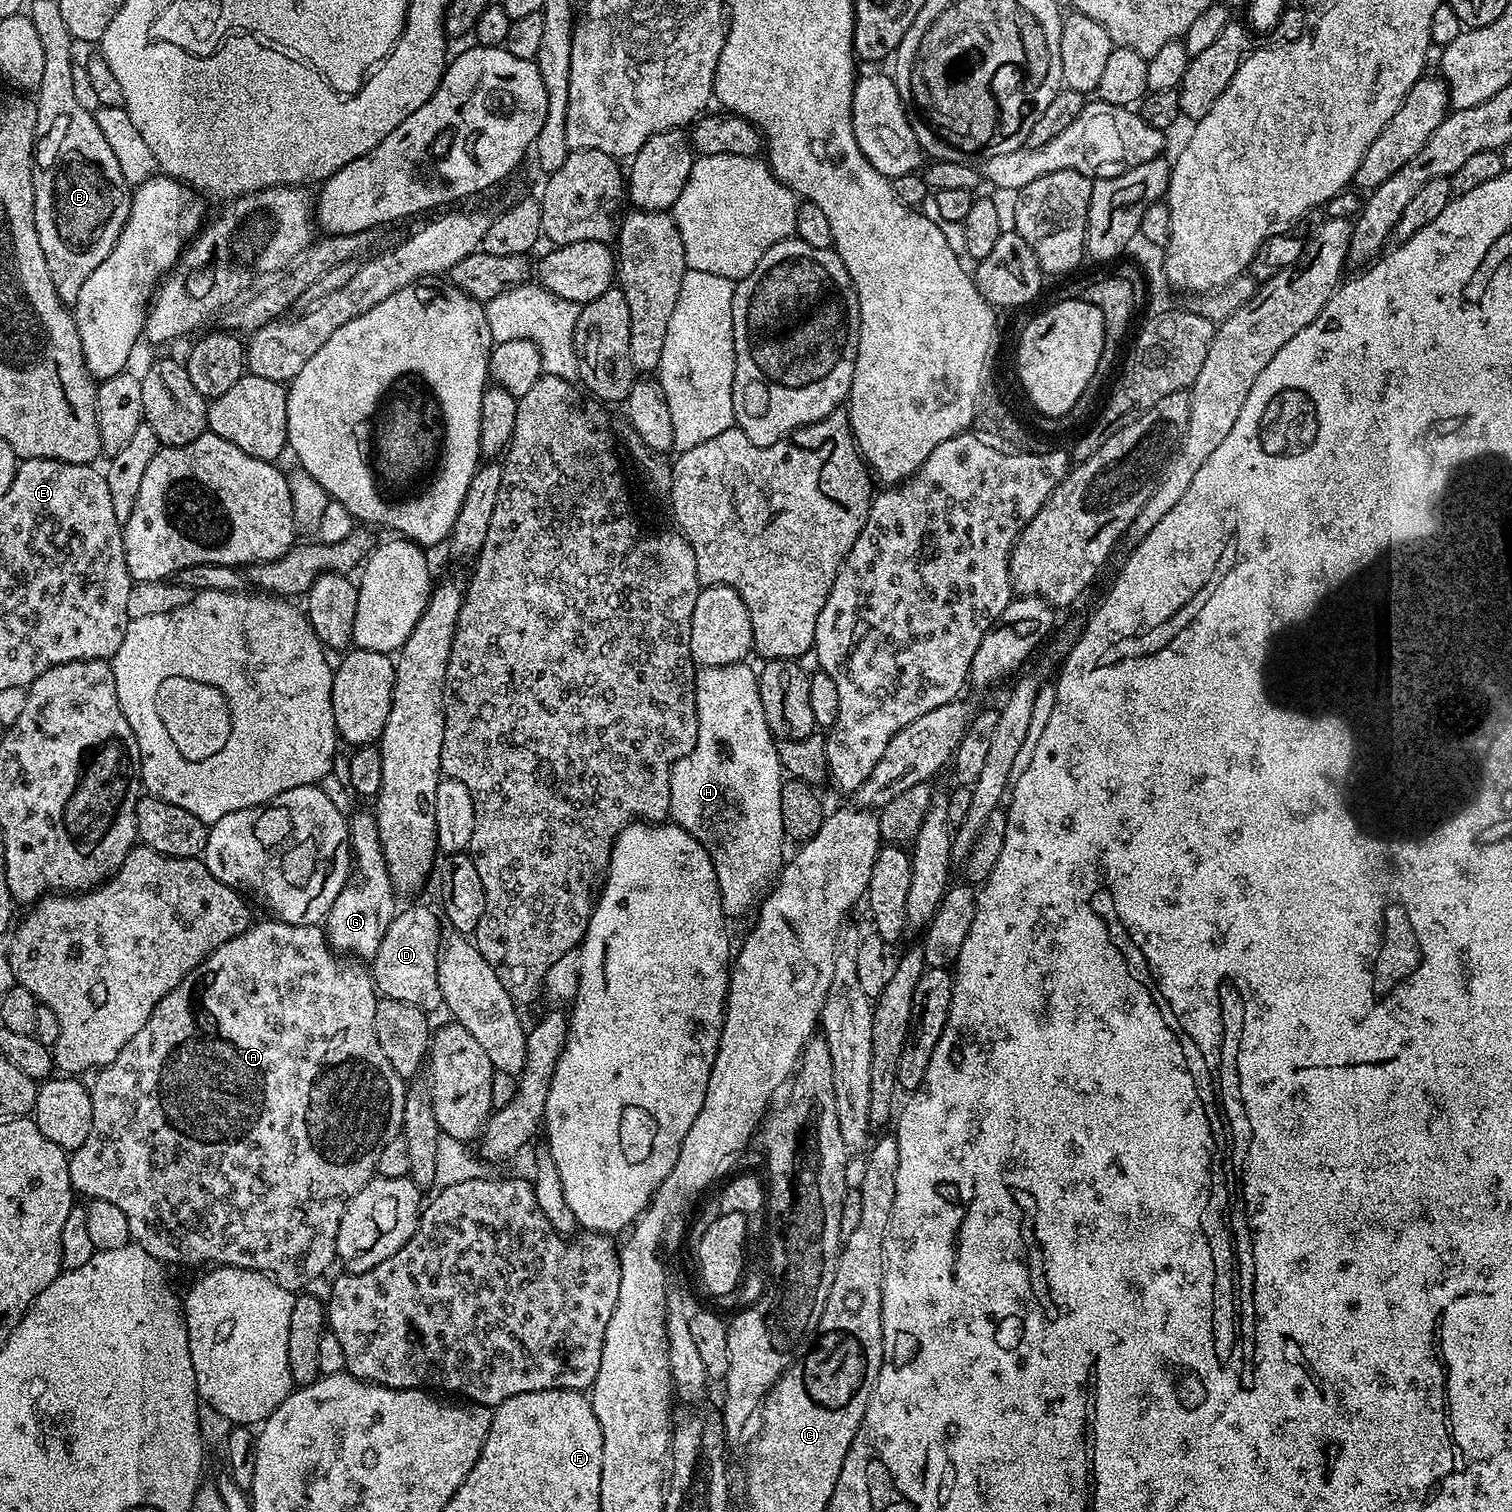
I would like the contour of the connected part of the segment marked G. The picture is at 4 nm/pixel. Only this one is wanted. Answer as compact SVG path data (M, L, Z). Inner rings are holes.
M371 811L356 812L348 820L348 839L353 858L348 885L334 898L322 927L328 943L337 953L370 962L376 956L378 946L398 911L398 893L392 887L390 874L386 870L386 860L378 838L378 826ZM349 952L349 953L348 953ZM356 956L361 956L356 957Z

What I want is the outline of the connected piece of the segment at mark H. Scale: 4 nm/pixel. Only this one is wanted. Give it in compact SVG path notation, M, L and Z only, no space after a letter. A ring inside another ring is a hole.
M748 662L723 664L697 671L694 702L698 714L698 738L694 750L678 761L670 774L671 819L706 846L706 854L710 854L710 862L714 862L722 910L728 918L742 915L750 903L754 901L754 904L756 895L765 891L767 880L771 881L779 873L786 860L786 837L779 801L786 773L779 762L777 737L772 735L762 710L758 672L750 665Z

